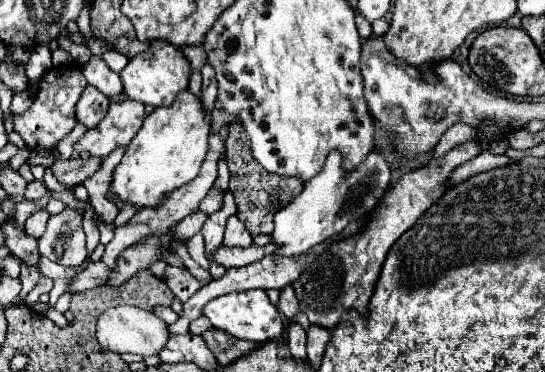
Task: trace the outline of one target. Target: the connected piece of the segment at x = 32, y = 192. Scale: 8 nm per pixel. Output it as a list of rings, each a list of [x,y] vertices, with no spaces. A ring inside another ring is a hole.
[[[34,180],[34,182],[30,182],[28,184],[28,188],[26,188],[26,198],[28,200],[38,200],[38,198],[42,198],[46,194],[46,186],[44,186],[44,182],[40,182],[40,180]]]

